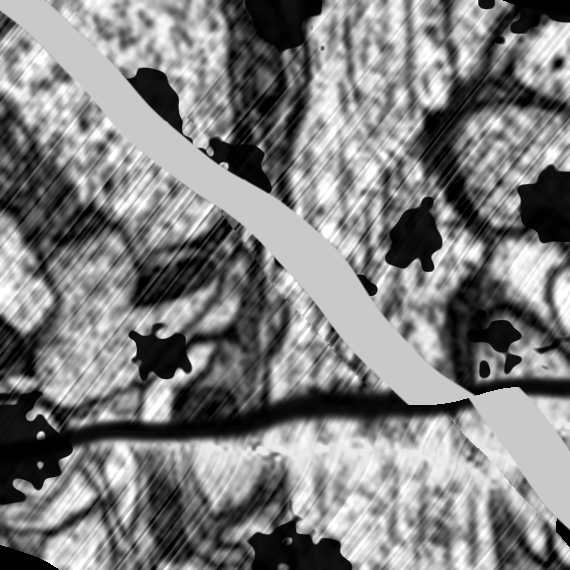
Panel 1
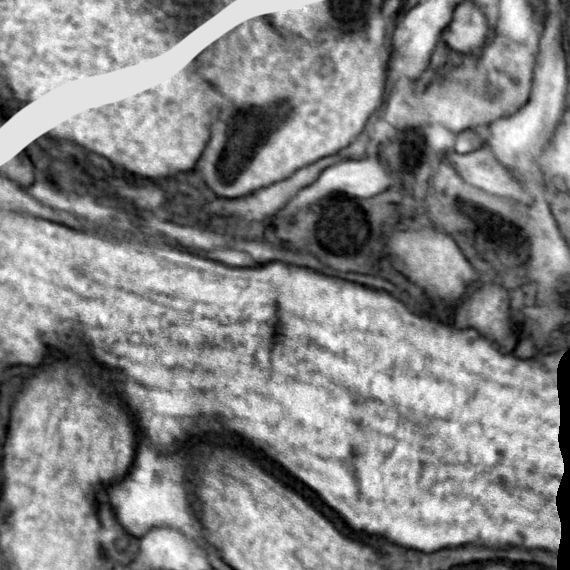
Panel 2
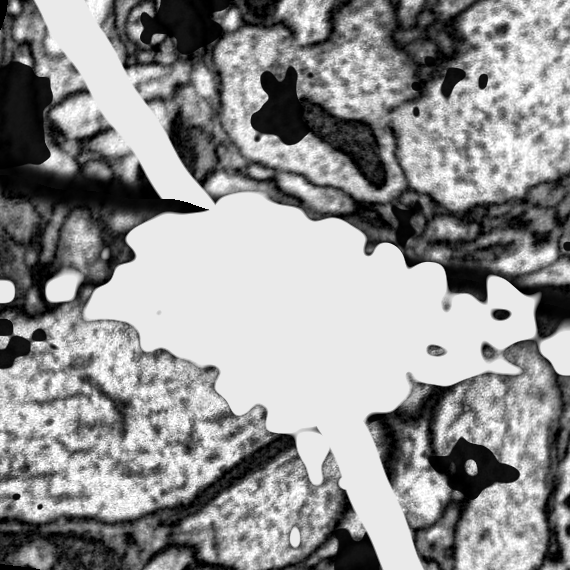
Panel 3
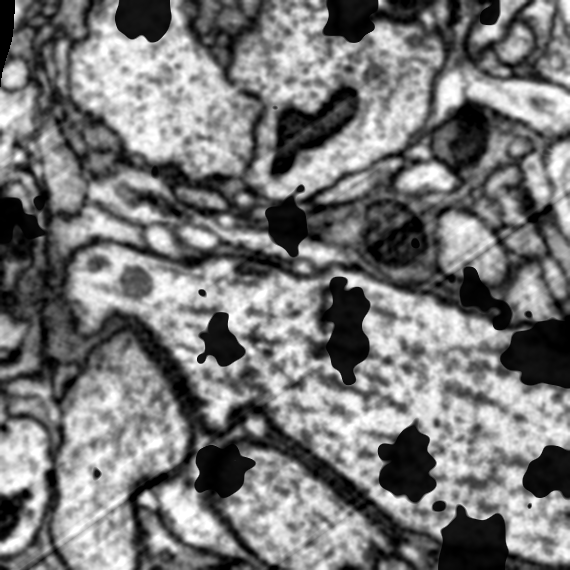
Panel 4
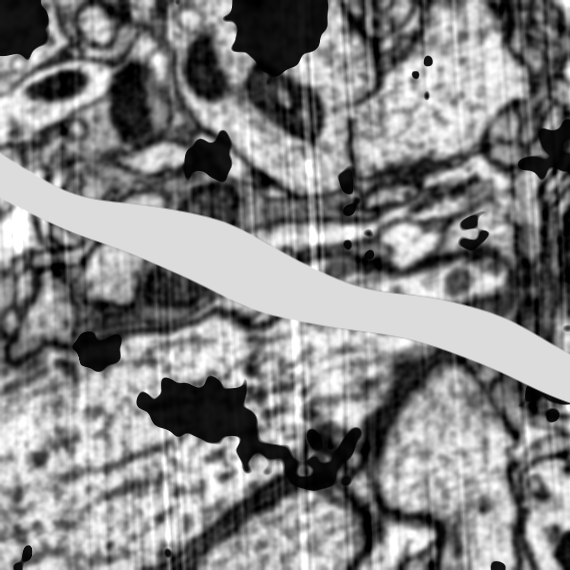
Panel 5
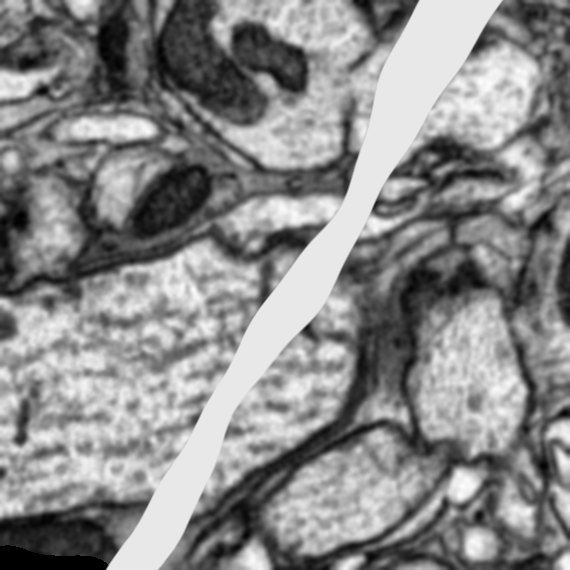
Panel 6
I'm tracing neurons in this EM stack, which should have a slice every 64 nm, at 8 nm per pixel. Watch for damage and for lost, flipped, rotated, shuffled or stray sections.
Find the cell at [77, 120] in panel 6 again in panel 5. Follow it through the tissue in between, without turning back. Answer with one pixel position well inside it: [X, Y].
[161, 157]

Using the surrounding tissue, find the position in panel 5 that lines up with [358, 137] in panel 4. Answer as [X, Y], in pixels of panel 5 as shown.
[243, 122]

